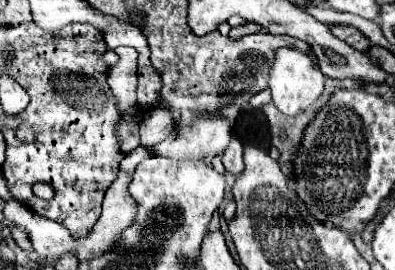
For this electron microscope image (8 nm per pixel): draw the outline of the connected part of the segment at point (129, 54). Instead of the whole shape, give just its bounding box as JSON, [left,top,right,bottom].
[108,46,138,114]

